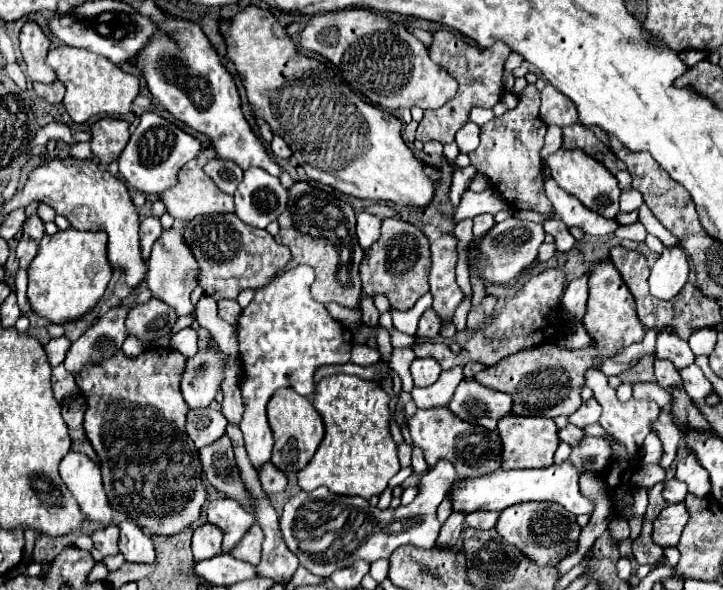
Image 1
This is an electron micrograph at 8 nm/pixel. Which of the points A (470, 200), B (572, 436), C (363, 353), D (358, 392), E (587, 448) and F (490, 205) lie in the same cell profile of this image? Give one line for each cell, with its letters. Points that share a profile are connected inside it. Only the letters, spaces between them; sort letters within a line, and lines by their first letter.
A F
B
C
D
E

